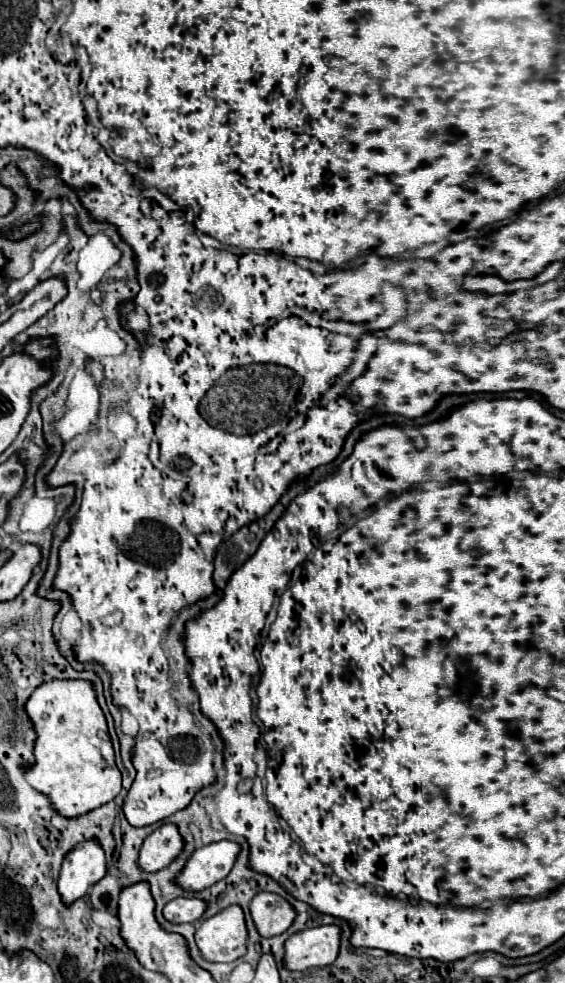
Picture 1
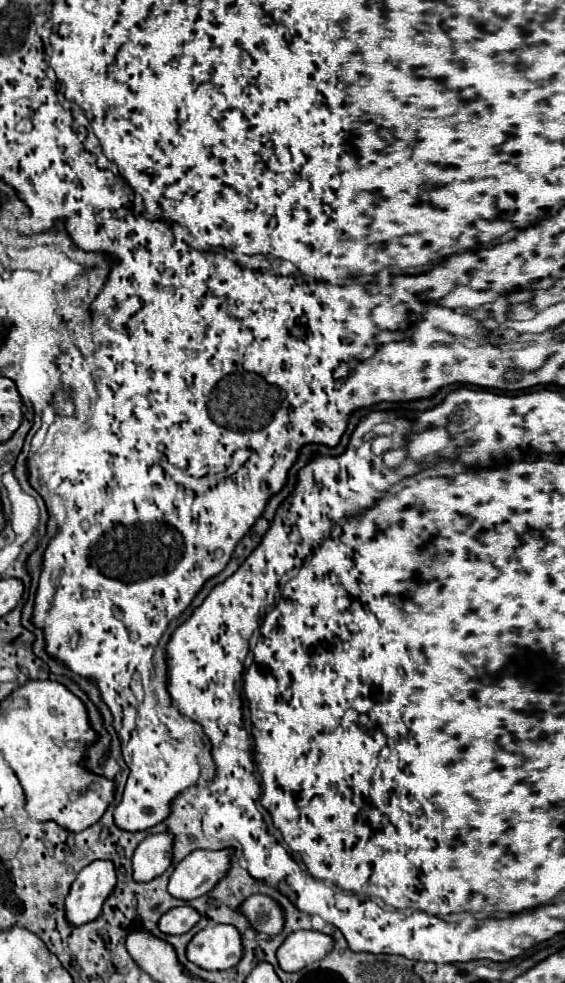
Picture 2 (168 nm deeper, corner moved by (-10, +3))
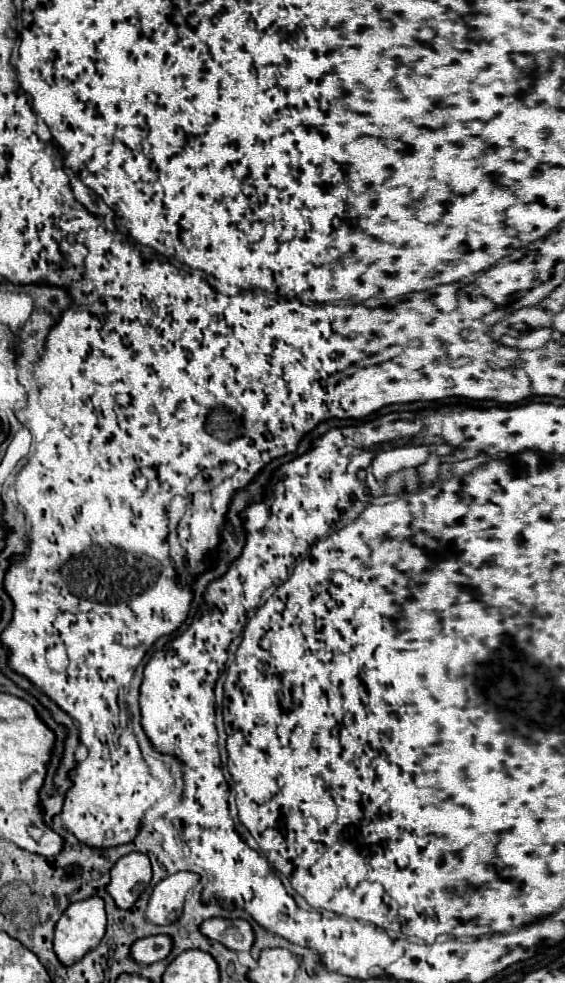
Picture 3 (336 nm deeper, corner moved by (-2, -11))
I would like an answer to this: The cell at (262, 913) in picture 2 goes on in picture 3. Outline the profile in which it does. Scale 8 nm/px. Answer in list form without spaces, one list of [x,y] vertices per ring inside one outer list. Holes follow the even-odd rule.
[[[208,919],[200,925],[200,933],[232,951],[250,951],[254,943],[252,927],[244,919]]]

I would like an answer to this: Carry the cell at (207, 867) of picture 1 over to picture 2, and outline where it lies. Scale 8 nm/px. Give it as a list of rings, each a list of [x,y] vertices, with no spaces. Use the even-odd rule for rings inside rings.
[[[232,847],[218,851],[210,849],[192,851],[176,865],[174,873],[170,875],[168,883],[170,895],[184,901],[206,895],[230,871],[232,855],[234,855]]]

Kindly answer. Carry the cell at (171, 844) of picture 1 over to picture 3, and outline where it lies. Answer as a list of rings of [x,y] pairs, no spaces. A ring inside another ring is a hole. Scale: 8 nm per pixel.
[[[128,853],[120,857],[110,869],[110,883],[106,891],[114,899],[116,907],[130,909],[138,895],[148,887],[152,879],[152,867],[144,853]]]

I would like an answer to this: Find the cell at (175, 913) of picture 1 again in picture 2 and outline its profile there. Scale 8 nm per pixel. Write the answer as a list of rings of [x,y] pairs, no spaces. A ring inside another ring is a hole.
[[[182,905],[182,907],[174,907],[168,913],[164,913],[158,925],[162,933],[180,935],[180,933],[190,931],[198,921],[200,921],[200,913],[190,905]]]

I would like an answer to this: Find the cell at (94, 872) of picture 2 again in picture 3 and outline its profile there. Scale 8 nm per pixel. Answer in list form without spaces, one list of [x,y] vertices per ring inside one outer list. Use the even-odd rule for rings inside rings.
[[[90,897],[70,905],[54,931],[54,953],[60,963],[70,967],[78,963],[88,951],[96,949],[104,937],[106,913],[98,897]]]

